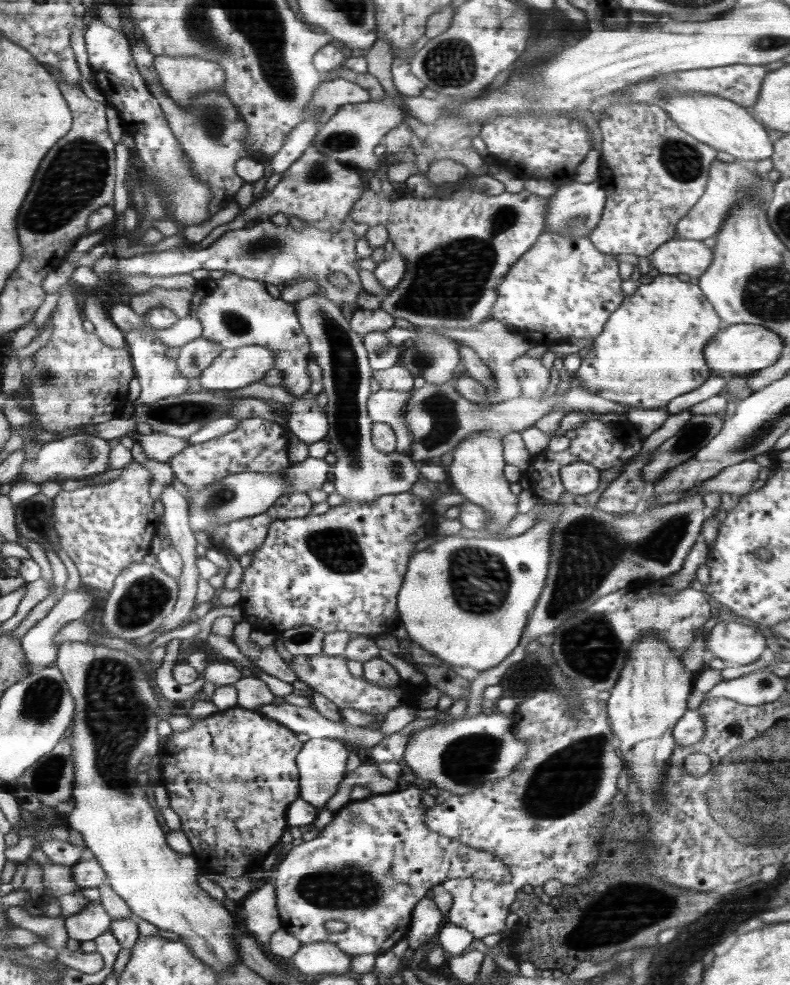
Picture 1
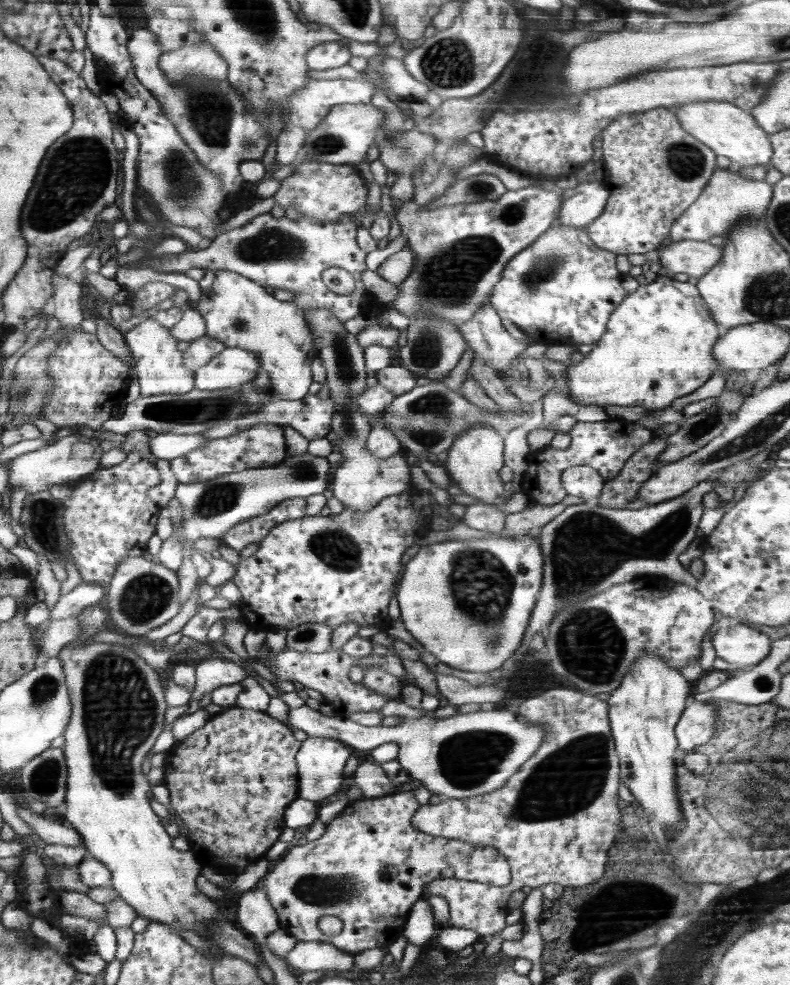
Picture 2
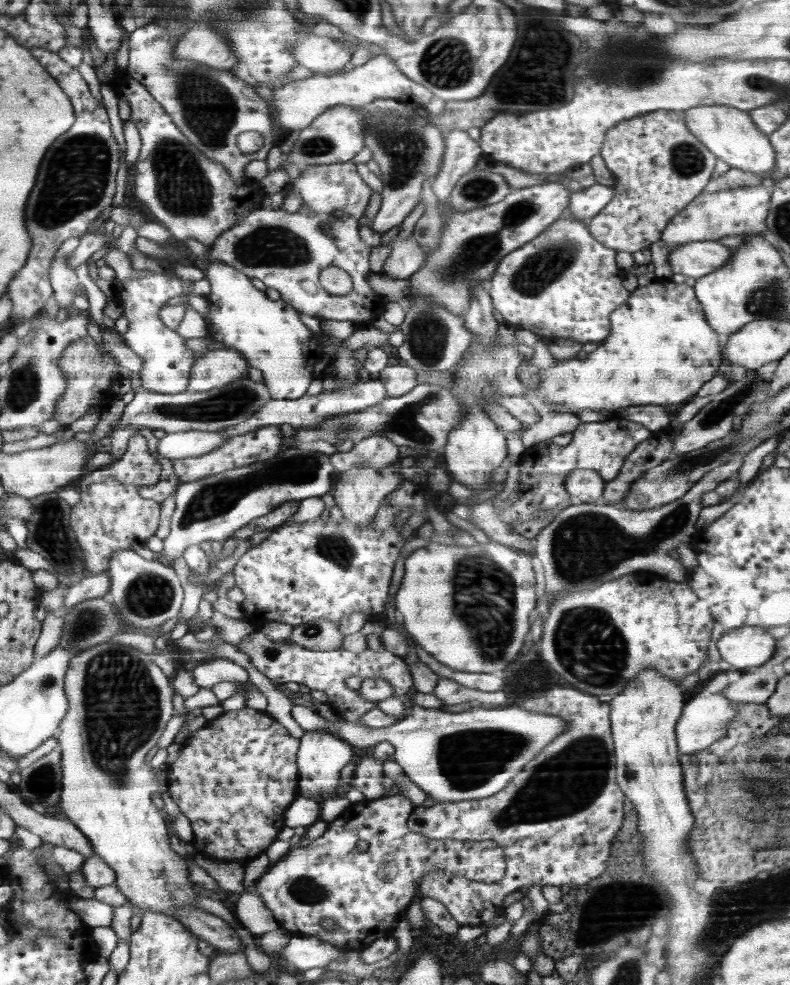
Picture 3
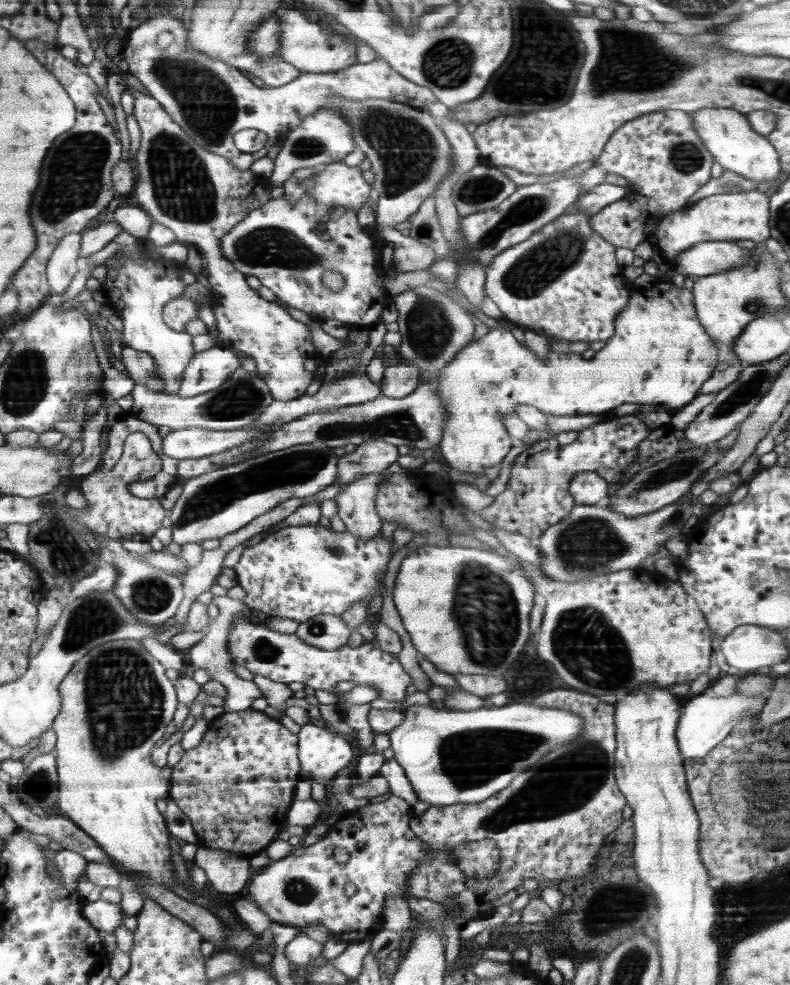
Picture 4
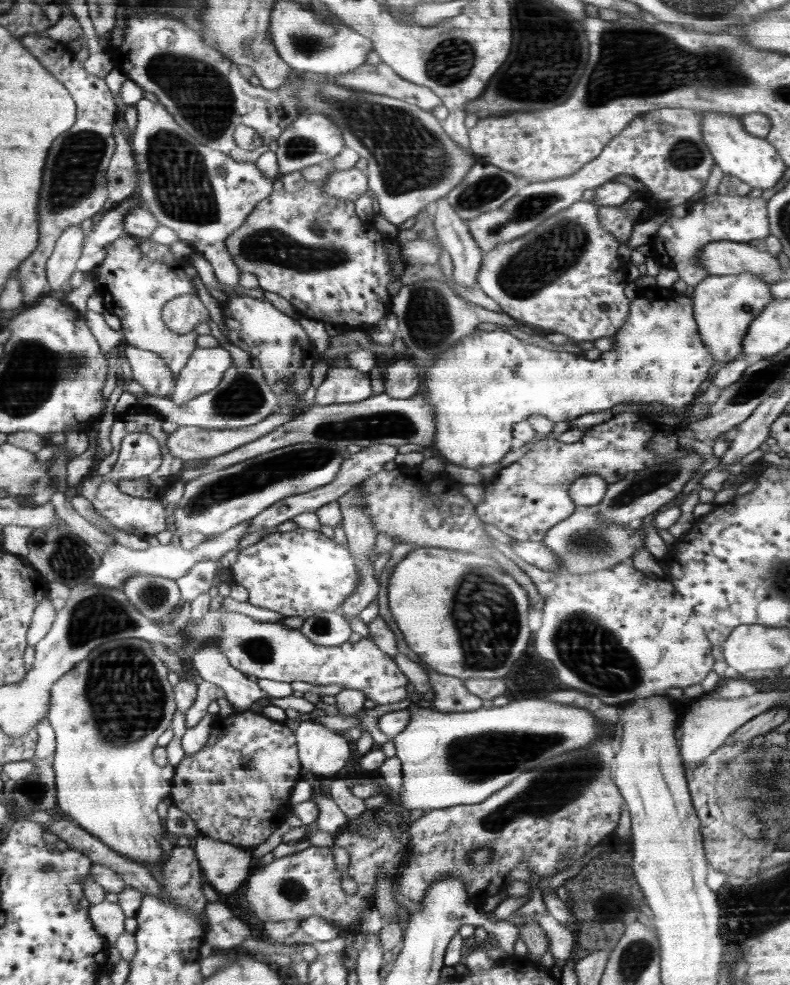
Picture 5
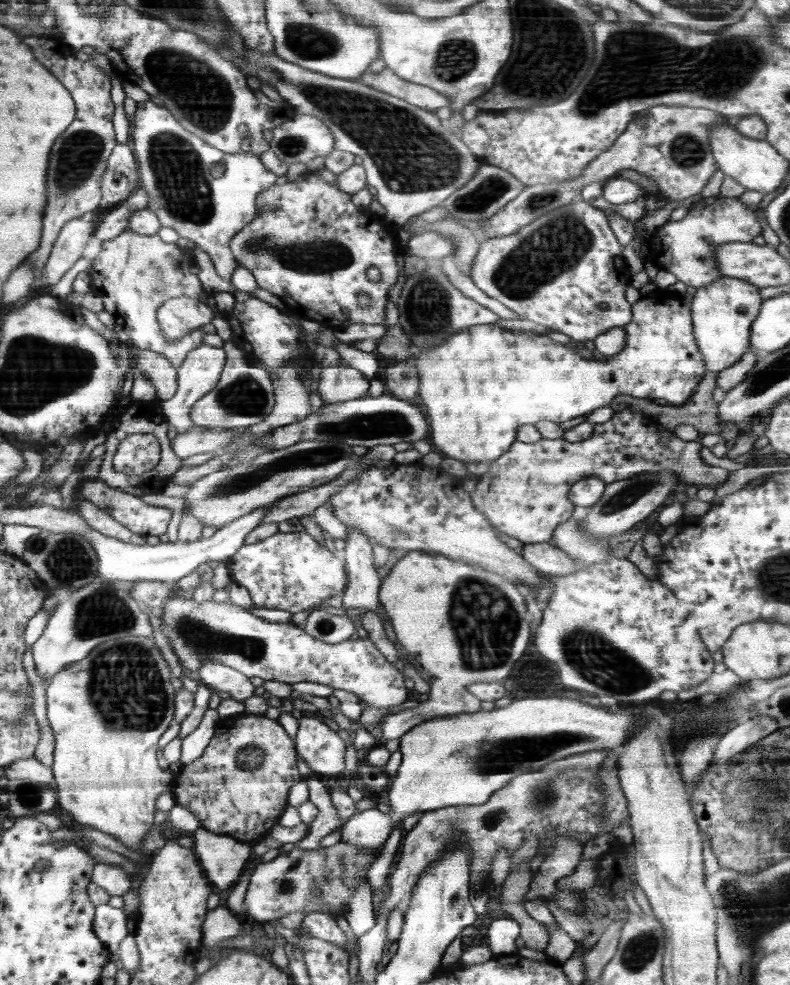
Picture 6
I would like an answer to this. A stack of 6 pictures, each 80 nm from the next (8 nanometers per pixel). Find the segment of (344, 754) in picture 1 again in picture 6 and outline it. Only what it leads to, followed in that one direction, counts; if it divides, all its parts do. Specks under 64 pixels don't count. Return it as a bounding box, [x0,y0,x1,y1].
[296,713,346,778]

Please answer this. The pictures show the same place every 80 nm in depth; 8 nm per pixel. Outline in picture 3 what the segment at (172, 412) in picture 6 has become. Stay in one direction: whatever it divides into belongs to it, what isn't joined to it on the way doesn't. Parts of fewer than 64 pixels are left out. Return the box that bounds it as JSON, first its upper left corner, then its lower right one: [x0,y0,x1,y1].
[186,347,249,393]

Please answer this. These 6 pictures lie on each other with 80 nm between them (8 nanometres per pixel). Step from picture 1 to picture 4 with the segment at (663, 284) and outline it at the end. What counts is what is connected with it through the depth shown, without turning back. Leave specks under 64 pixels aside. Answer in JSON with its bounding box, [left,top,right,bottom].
[434,284,718,475]

